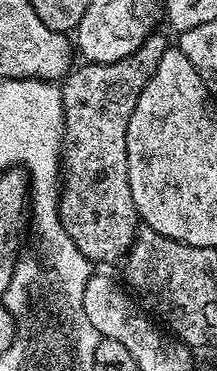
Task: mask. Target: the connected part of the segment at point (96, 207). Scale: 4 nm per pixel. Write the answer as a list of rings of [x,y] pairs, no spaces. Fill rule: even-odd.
[[[156,32],[146,38],[141,44],[141,48],[137,48],[135,54],[125,56],[116,62],[93,62],[80,65],[79,86],[75,86],[71,76],[63,78],[61,82],[63,92],[63,153],[61,155],[62,182],[61,197],[59,199],[59,219],[65,228],[65,232],[73,240],[73,244],[92,264],[115,262],[118,258],[120,260],[126,259],[135,243],[136,235],[141,230],[141,219],[137,212],[137,204],[133,204],[133,188],[129,188],[129,156],[127,155],[129,120],[133,120],[133,108],[137,108],[137,100],[141,96],[145,84],[149,84],[149,80],[153,80],[153,72],[157,72],[157,64],[161,64],[161,56],[165,56],[167,49],[169,49],[169,42],[167,42],[166,36],[162,32]]]

